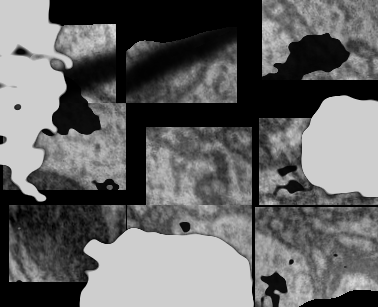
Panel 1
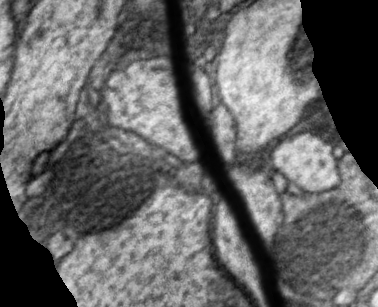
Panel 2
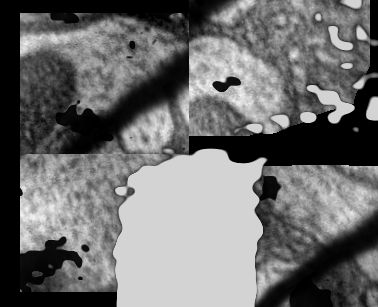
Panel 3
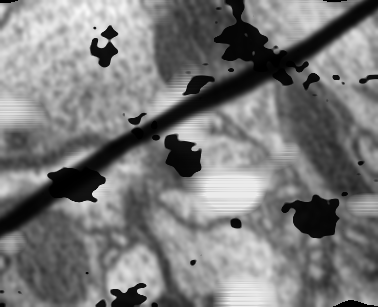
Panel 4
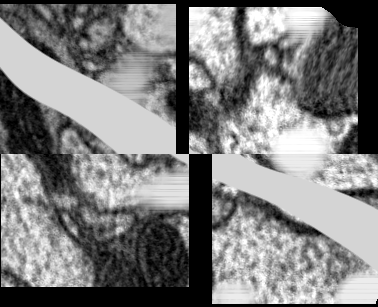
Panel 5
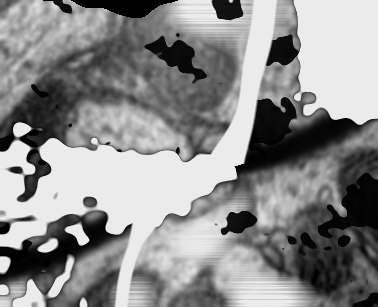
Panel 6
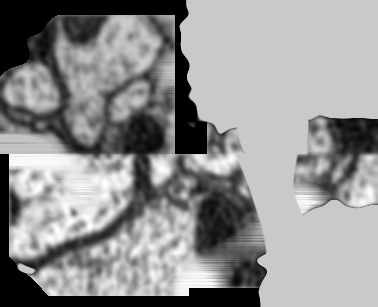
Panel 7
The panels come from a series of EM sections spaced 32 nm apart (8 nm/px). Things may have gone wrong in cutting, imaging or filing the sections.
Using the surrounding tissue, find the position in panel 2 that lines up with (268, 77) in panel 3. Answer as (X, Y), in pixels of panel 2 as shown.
(241, 27)

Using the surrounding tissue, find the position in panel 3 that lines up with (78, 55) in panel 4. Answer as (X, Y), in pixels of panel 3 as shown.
(92, 185)

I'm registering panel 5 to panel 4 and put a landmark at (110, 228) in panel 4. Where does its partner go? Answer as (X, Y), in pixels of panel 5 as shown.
(270, 71)

